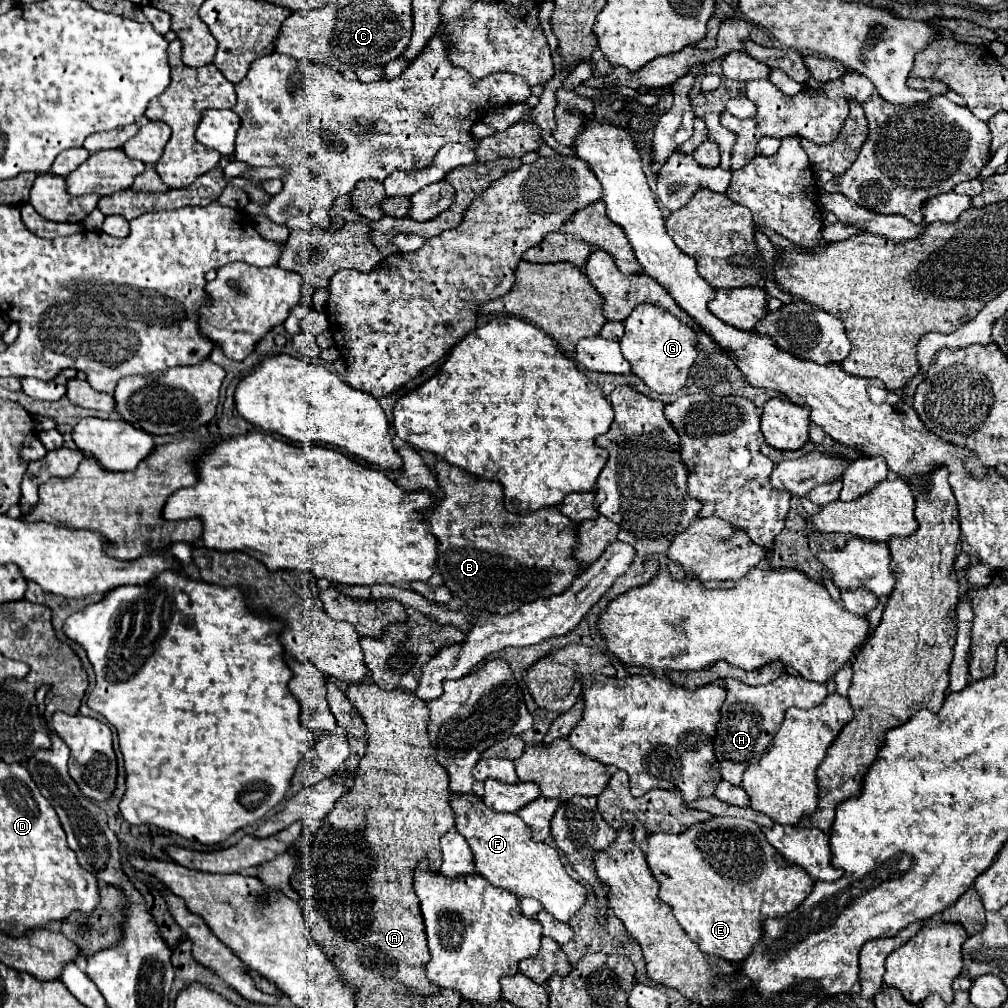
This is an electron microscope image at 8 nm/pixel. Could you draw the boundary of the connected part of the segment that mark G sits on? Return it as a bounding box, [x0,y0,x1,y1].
[620,304,698,394]

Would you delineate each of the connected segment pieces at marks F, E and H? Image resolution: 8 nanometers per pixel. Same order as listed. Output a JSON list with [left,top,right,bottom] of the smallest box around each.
[[452,794,588,922],[646,818,814,962],[714,672,828,786]]

